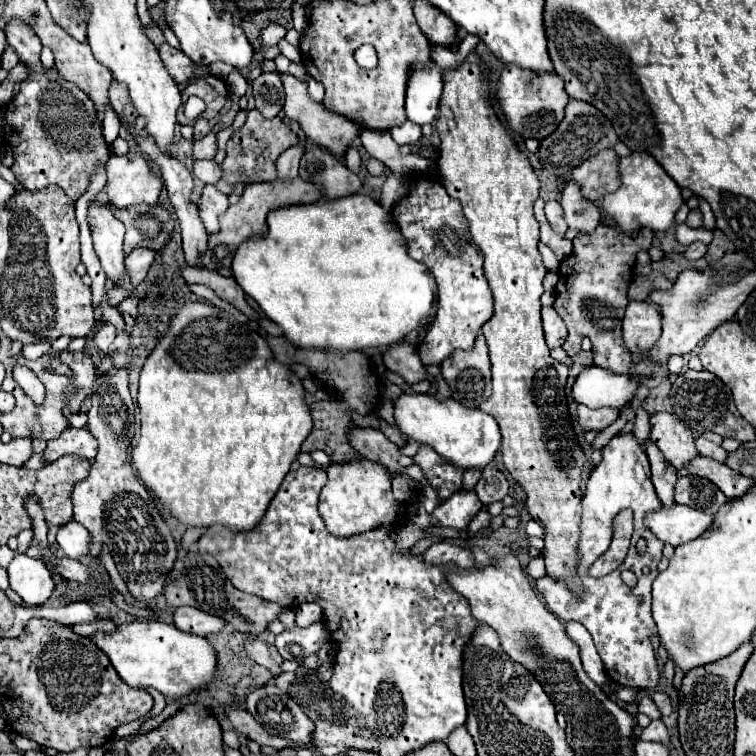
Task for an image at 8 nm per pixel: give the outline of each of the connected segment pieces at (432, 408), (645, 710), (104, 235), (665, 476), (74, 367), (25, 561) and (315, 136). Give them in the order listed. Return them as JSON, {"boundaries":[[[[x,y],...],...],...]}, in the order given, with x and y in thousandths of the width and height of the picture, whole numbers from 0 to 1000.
{"boundaries":[[[[532,521],[521,532],[521,556],[537,579],[574,593],[593,614],[611,622],[643,619],[661,590],[661,566],[656,556],[638,542],[614,540],[598,526],[579,532],[577,524],[566,521]]],[[[854,918],[849,926],[847,926],[847,931],[844,931],[844,942],[849,942],[849,944],[854,944],[857,950],[873,950],[873,942],[870,942],[870,937],[868,937],[868,931],[860,926],[860,921]]],[[[122,267],[116,278],[116,294],[122,304],[124,331],[135,347],[140,368],[146,368],[153,378],[169,384],[172,368],[167,357],[167,333],[164,333],[164,296],[140,275]]],[[[854,585],[854,601],[862,616],[862,640],[868,646],[868,653],[876,664],[876,669],[889,669],[892,667],[892,640],[897,635],[897,627],[886,614],[881,614],[876,598],[865,593],[865,587]]],[[[79,466],[74,471],[79,474],[79,479],[90,481],[90,487],[95,489],[95,500],[103,511],[103,519],[93,529],[93,545],[103,545],[111,526],[116,526],[122,521],[122,505],[127,497],[127,484],[124,484],[122,474],[114,471],[111,466]]],[[[21,733],[11,749],[13,778],[32,794],[32,799],[56,799],[66,791],[71,780],[69,762],[63,751],[34,733]]],[[[370,98],[373,111],[376,111],[376,122],[378,122],[378,135],[376,135],[376,151],[381,156],[394,159],[397,169],[402,172],[405,183],[410,183],[415,190],[431,196],[434,201],[439,201],[444,209],[452,209],[458,204],[458,198],[463,196],[463,190],[468,188],[468,183],[476,177],[476,167],[458,159],[455,153],[447,153],[442,148],[431,148],[431,143],[426,143],[426,138],[415,135],[407,122],[405,122],[405,108],[384,101],[384,98]]]]}

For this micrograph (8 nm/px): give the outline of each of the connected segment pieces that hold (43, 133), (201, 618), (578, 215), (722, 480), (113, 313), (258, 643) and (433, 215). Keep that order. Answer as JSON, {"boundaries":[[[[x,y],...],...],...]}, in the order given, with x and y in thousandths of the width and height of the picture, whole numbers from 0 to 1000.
{"boundaries":[[[[13,26],[5,34],[11,58],[24,69],[24,77],[37,90],[37,103],[26,108],[26,122],[8,140],[3,164],[3,188],[16,198],[19,217],[13,225],[21,238],[37,251],[50,254],[63,243],[77,243],[87,259],[101,267],[119,246],[127,214],[140,214],[146,193],[135,177],[135,161],[124,135],[98,108],[82,103],[74,90],[61,93],[53,82],[56,58],[40,37],[26,26]]],[[[241,802],[241,804],[233,804],[230,810],[230,828],[241,836],[272,841],[280,836],[288,836],[296,828],[296,820],[288,820],[288,815],[275,815],[262,804]]],[[[759,241],[749,243],[741,262],[741,272],[746,275],[746,291],[754,304],[762,304],[765,310],[783,310],[791,302],[794,296],[791,272],[767,257],[765,243]]],[[[923,603],[918,606],[907,622],[913,627],[921,627],[921,630],[929,630],[929,632],[937,632],[939,638],[944,638],[958,653],[963,661],[971,661],[971,659],[981,659],[984,653],[989,653],[989,648],[997,643],[997,635],[971,624],[968,619],[963,619],[960,614],[955,611],[947,611],[942,606],[931,606],[931,603]]],[[[135,394],[135,399],[132,399],[132,410],[135,410],[135,418],[138,418],[138,423],[148,426],[148,429],[151,429],[156,437],[161,437],[161,434],[164,434],[164,423],[161,423],[161,415],[159,415],[153,407],[146,407],[140,394]]],[[[336,844],[336,847],[325,849],[325,860],[328,860],[328,868],[333,868],[333,873],[339,873],[349,884],[354,884],[362,892],[362,897],[368,897],[373,892],[373,886],[370,886],[373,868],[368,865],[368,860],[362,854],[354,854],[349,847]]],[[[577,231],[545,235],[540,257],[526,267],[526,278],[519,275],[519,288],[540,320],[542,339],[563,349],[579,376],[579,413],[553,468],[558,481],[582,484],[603,460],[622,463],[632,437],[651,418],[651,386],[638,357],[638,336],[622,315],[608,265],[585,249]]]]}

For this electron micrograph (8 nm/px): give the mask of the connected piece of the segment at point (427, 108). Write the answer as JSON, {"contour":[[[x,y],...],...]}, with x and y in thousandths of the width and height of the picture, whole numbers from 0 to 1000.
{"contour":[[[577,85],[569,90],[548,90],[537,119],[537,153],[542,161],[561,167],[571,164],[579,151],[579,132],[585,127],[585,106]]]}

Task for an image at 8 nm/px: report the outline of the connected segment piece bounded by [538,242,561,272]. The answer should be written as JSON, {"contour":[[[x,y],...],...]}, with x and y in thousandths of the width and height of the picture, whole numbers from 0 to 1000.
{"contour":[[[713,320],[712,331],[717,339],[718,349],[725,358],[738,360],[742,344],[731,335],[731,332],[722,327],[721,323]]]}

